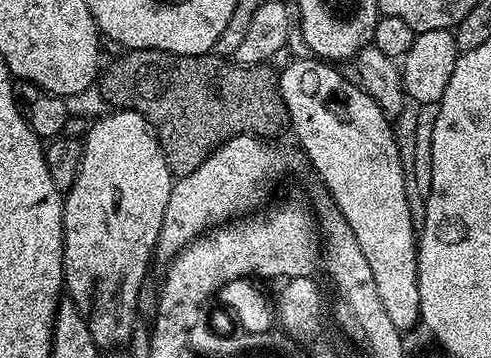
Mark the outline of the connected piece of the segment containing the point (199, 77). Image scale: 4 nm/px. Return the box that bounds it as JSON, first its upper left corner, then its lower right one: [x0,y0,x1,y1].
[97,49,291,176]

